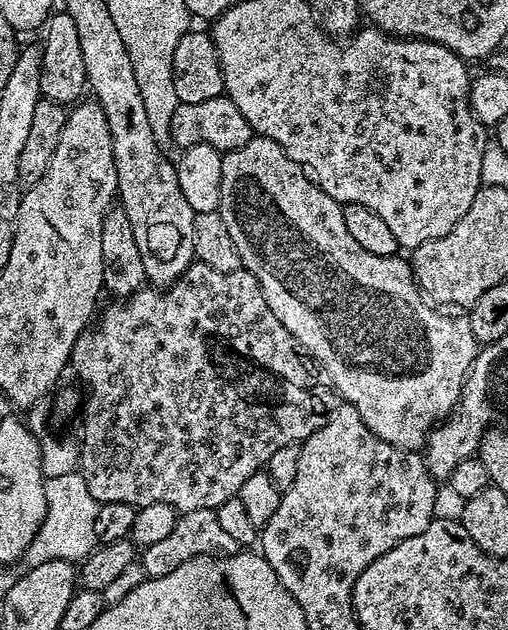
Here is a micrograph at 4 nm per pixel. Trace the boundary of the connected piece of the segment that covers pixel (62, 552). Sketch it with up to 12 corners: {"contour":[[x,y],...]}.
{"contour":[[79,472],[45,483],[32,565],[81,560],[98,545]]}

